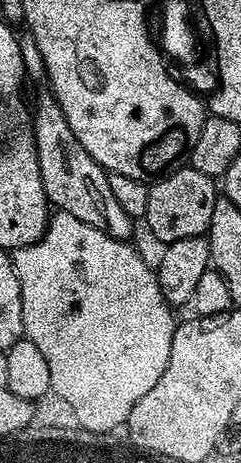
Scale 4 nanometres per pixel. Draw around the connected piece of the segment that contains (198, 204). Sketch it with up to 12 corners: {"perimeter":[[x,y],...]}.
{"perimeter":[[189,165],[149,184],[144,226],[165,245],[205,236],[220,197]]}

